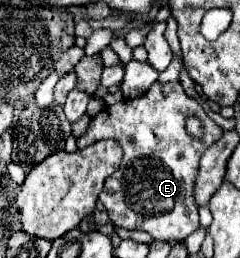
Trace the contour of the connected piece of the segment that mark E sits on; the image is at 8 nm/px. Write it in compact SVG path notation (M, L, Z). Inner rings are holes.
M179 81L153 83L151 89L139 99L121 99L103 107L91 121L85 135L77 139L77 149L101 141L113 139L121 143L123 159L119 169L107 177L99 201L105 205L113 225L123 229L141 229L155 241L183 241L199 227L197 203L195 203L195 177L199 173L199 159L203 151L223 135L223 129L215 125L203 111L203 107L191 99ZM187 117L199 117L205 127L203 139L193 139L185 131Z

